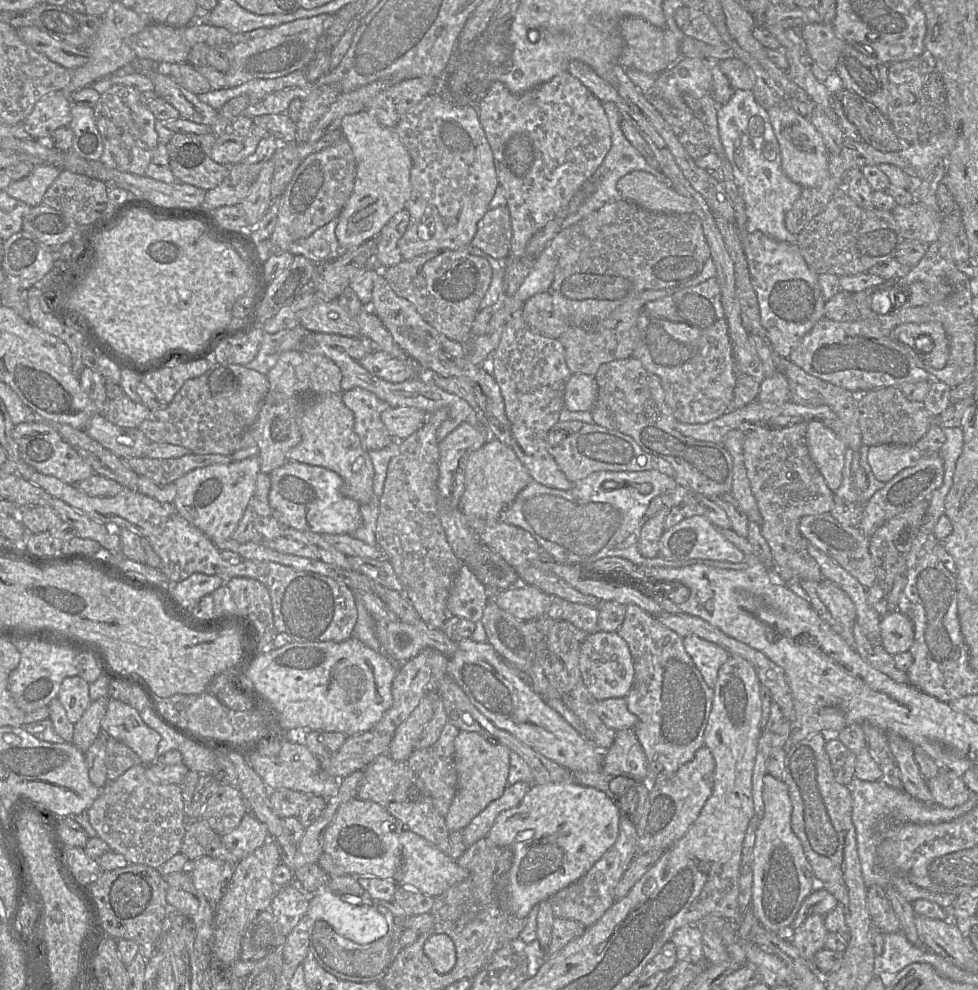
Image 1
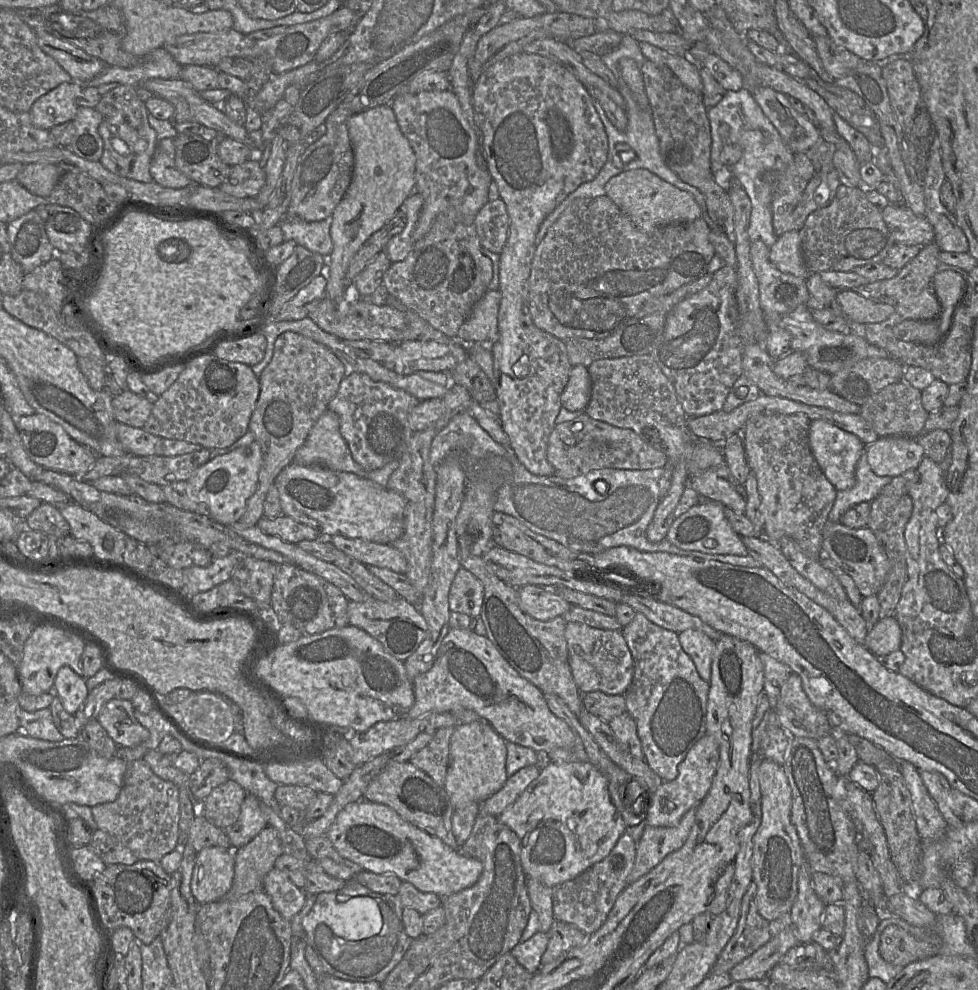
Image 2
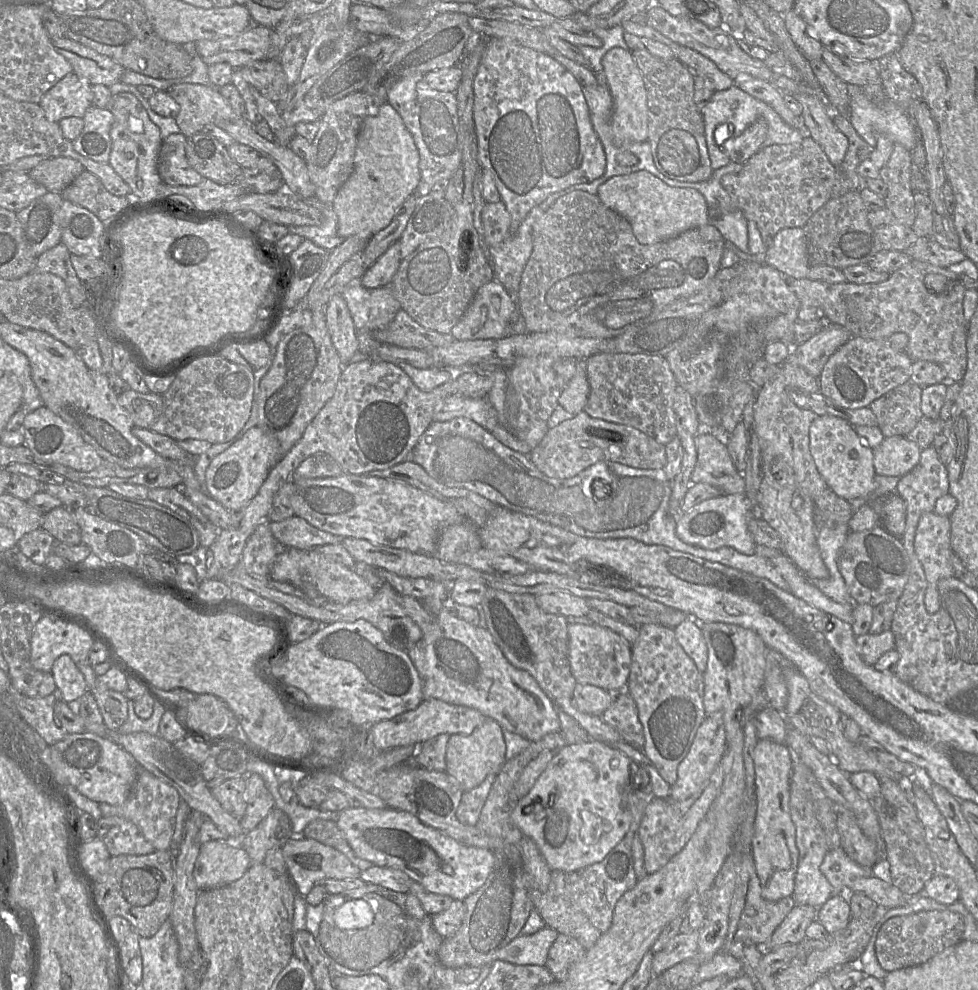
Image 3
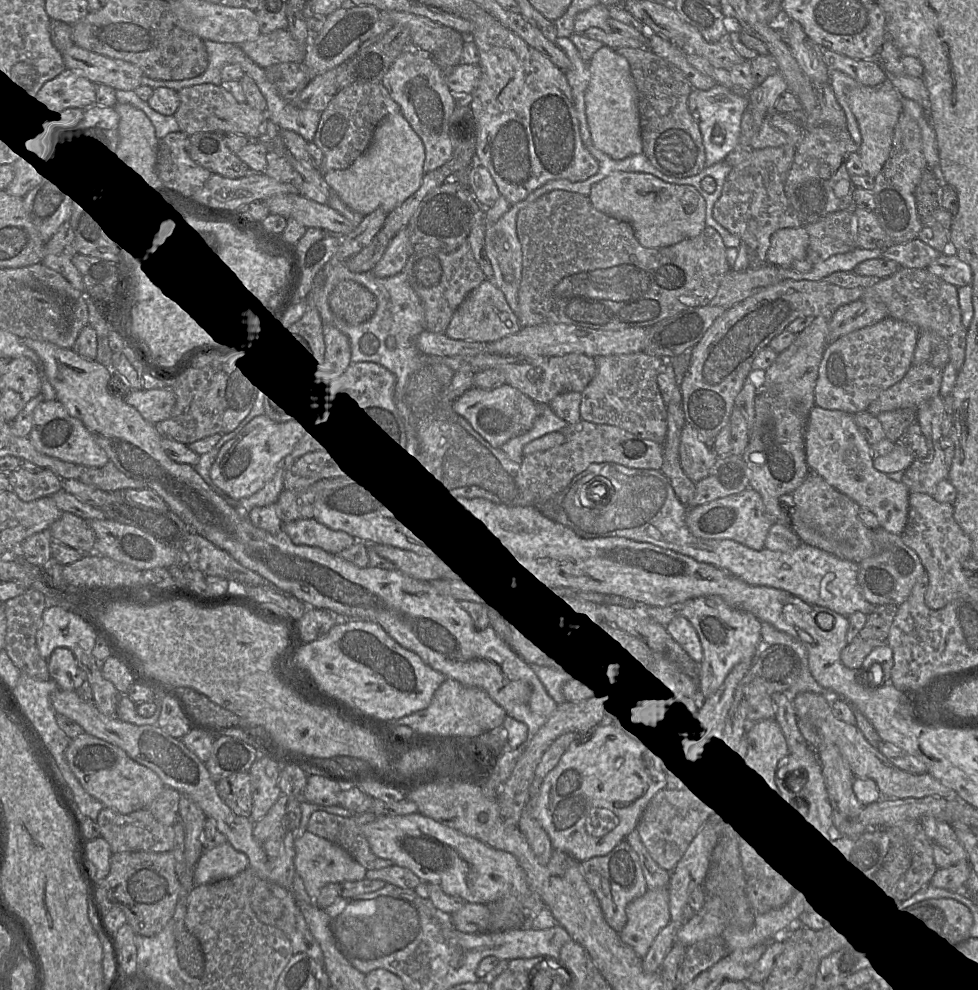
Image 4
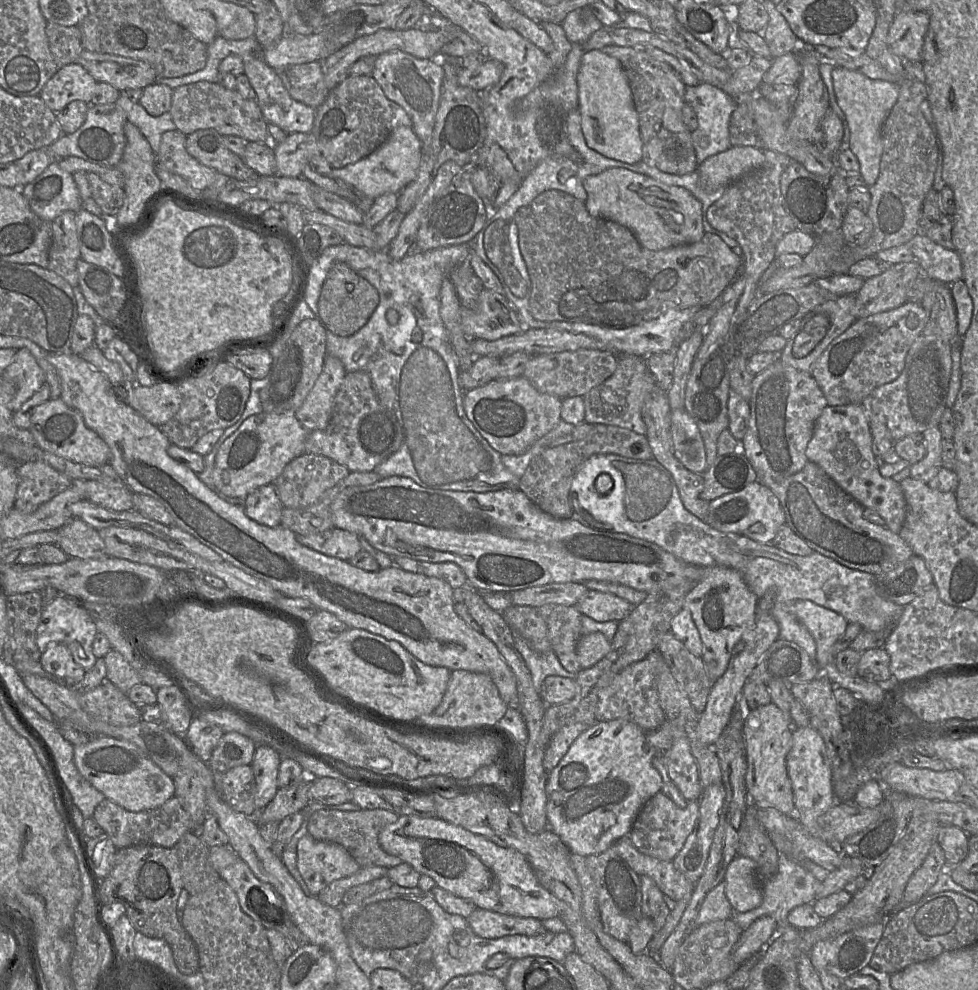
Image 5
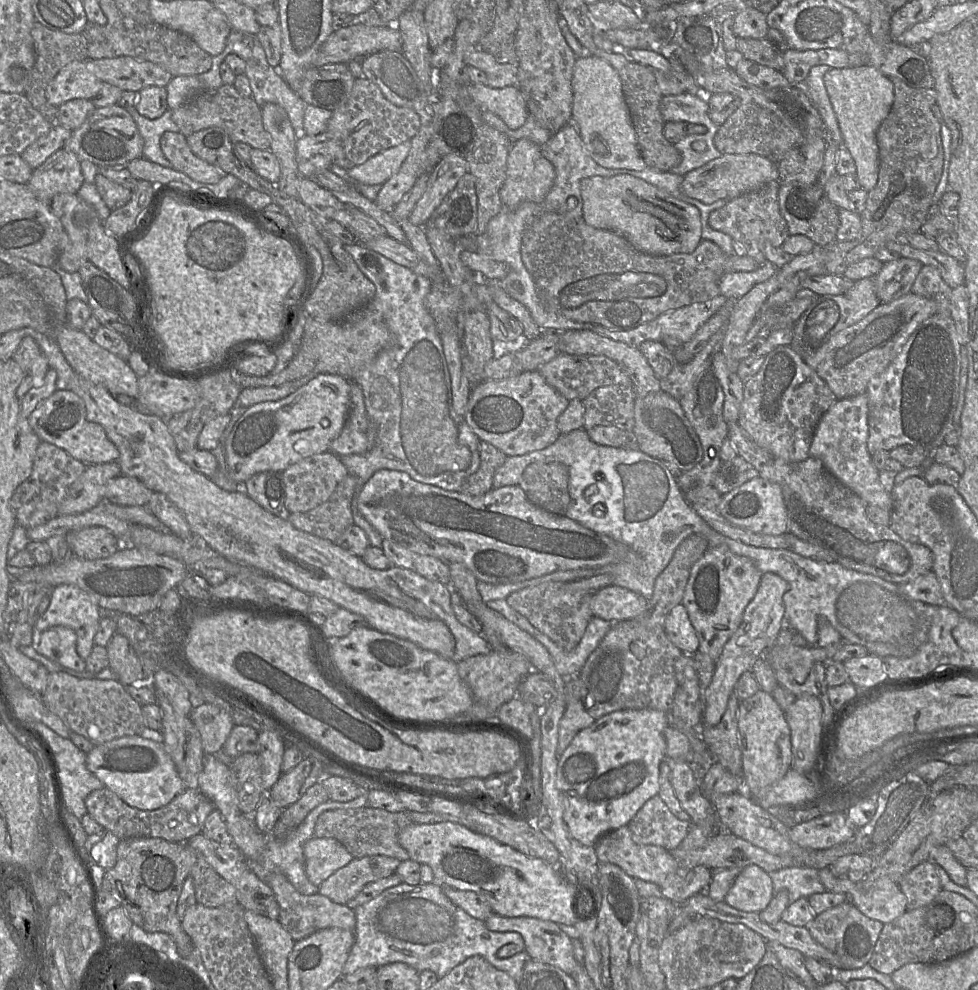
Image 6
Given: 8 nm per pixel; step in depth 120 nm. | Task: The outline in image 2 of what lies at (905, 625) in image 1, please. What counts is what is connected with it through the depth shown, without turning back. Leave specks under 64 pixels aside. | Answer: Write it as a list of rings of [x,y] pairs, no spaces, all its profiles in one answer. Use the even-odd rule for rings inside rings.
[[[890,616],[879,619],[875,625],[868,630],[863,646],[881,659],[899,650],[901,641],[901,627],[895,616]]]

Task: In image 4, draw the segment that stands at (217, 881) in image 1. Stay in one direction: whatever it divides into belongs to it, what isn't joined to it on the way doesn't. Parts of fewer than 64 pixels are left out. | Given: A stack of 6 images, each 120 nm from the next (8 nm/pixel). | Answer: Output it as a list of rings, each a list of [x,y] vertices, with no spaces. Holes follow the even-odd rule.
[[[226,841],[203,851],[194,870],[194,883],[210,884],[233,878],[248,868],[248,857]]]

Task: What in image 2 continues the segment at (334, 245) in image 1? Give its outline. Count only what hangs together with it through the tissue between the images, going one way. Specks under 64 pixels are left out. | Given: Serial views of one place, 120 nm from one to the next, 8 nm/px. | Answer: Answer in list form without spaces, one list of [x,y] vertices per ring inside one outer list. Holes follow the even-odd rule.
[[[287,213],[279,224],[284,241],[294,241],[297,245],[316,252],[327,259],[333,251],[333,243],[330,237],[331,225],[332,216],[321,221],[307,222],[287,216]]]

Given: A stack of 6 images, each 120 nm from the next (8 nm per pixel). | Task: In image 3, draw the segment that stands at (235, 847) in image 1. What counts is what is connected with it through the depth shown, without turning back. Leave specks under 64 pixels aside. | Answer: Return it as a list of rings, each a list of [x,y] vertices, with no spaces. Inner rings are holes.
[[[258,774],[246,775],[244,800],[247,808],[240,820],[240,824],[245,833],[248,833],[255,829],[269,812],[275,808],[275,801],[265,782]]]

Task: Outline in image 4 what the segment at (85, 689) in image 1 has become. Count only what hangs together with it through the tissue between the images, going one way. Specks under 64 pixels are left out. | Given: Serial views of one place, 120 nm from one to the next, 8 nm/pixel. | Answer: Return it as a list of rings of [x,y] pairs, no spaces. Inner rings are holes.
[[[56,648],[47,661],[50,677],[60,689],[76,691],[87,681],[86,673],[78,666],[73,652],[68,648]]]

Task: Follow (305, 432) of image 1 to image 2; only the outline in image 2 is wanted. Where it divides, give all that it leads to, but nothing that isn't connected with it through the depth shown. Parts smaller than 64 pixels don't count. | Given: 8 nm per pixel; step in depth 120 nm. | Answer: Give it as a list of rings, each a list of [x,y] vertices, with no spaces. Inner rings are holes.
[[[328,409],[318,418],[306,441],[297,449],[294,462],[366,476],[363,467],[353,459],[348,444],[340,433],[339,415]]]

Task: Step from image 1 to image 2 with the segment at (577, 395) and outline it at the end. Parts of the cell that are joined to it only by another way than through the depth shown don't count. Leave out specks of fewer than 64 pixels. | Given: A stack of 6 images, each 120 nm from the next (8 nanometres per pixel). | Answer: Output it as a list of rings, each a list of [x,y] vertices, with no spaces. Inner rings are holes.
[[[578,364],[571,367],[568,382],[561,394],[561,405],[569,411],[583,411],[592,392],[588,368]]]

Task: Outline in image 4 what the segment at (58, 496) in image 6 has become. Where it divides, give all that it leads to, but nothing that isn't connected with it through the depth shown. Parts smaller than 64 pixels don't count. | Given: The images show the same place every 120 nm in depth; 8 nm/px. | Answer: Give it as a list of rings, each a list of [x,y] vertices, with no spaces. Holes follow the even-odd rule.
[[[18,469],[6,474],[12,491],[24,502],[52,496],[62,490],[63,480],[51,470],[31,472],[28,469]]]

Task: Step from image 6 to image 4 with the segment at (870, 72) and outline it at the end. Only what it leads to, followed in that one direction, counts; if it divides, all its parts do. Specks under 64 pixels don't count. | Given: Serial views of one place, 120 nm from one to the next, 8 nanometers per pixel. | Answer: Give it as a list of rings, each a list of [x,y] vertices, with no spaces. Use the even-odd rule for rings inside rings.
[[[884,85],[880,87],[858,86],[850,90],[847,97],[862,139],[857,153],[867,175],[875,178],[890,154],[894,127],[902,112],[902,96],[891,85]]]

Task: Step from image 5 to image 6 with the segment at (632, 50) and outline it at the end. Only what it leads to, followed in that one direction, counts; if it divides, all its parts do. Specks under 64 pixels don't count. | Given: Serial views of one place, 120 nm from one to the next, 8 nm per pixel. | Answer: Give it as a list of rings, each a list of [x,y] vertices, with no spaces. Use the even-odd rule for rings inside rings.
[[[596,48],[596,51],[591,53],[609,62],[620,76],[638,147],[647,167],[662,172],[671,172],[680,164],[682,157],[674,144],[669,142],[664,135],[665,121],[661,113],[661,102],[664,95],[659,89],[654,69],[634,62],[617,48],[614,51]]]

